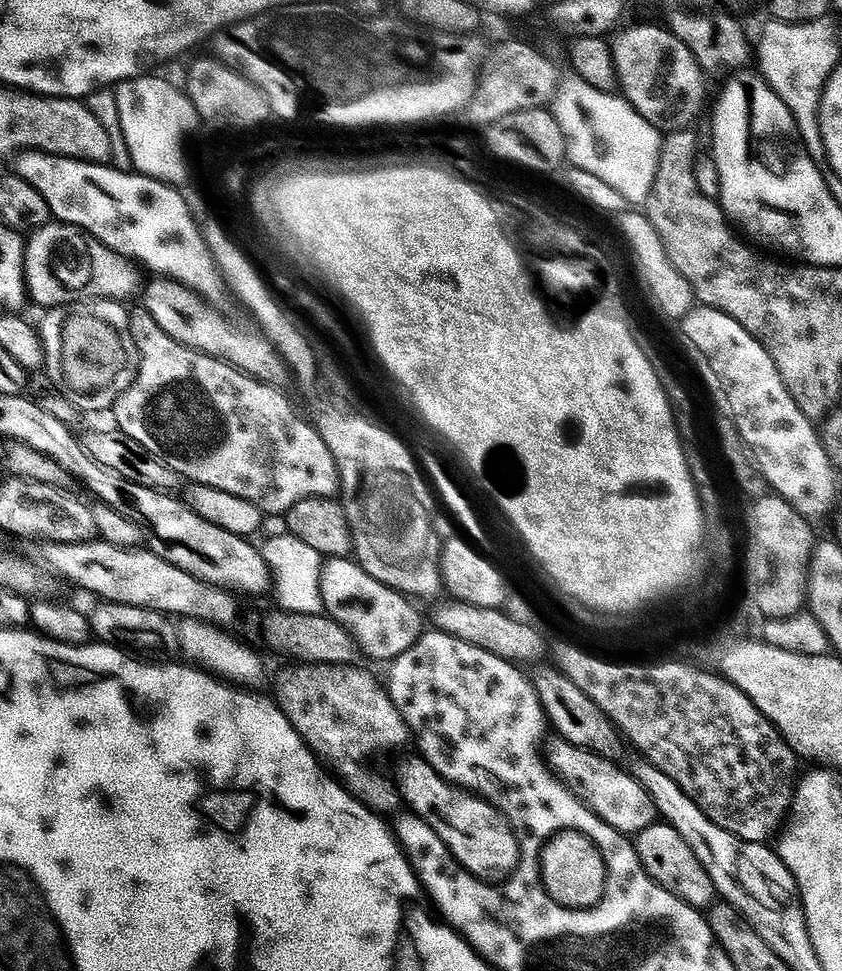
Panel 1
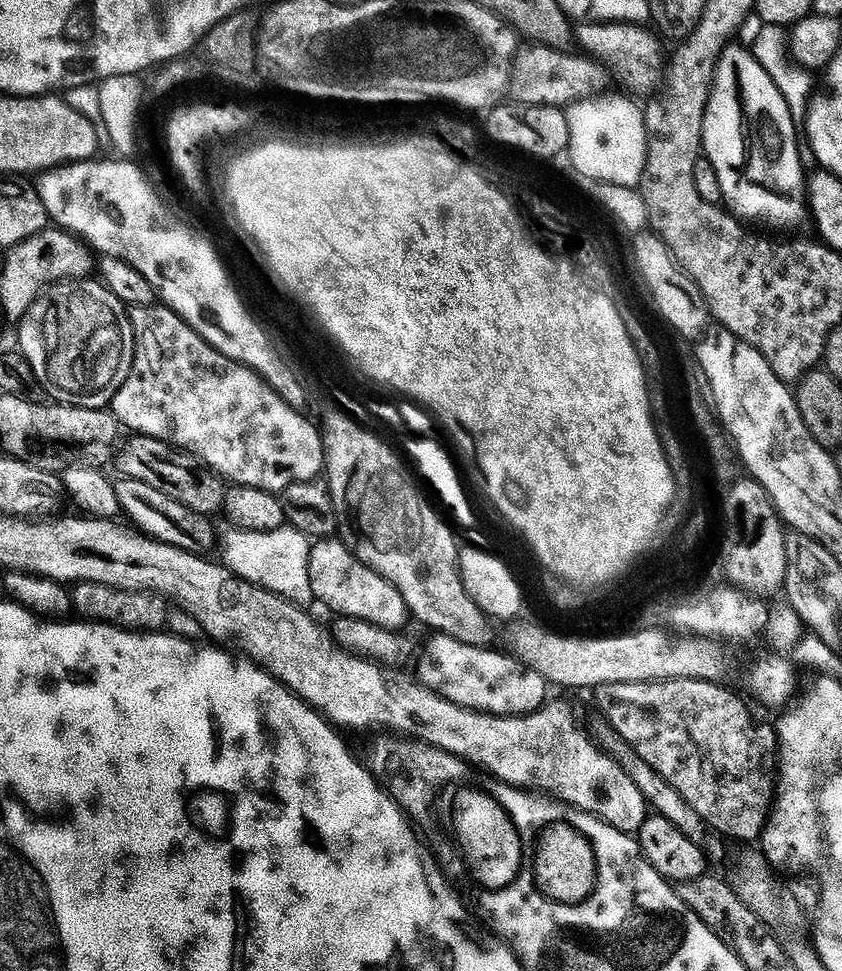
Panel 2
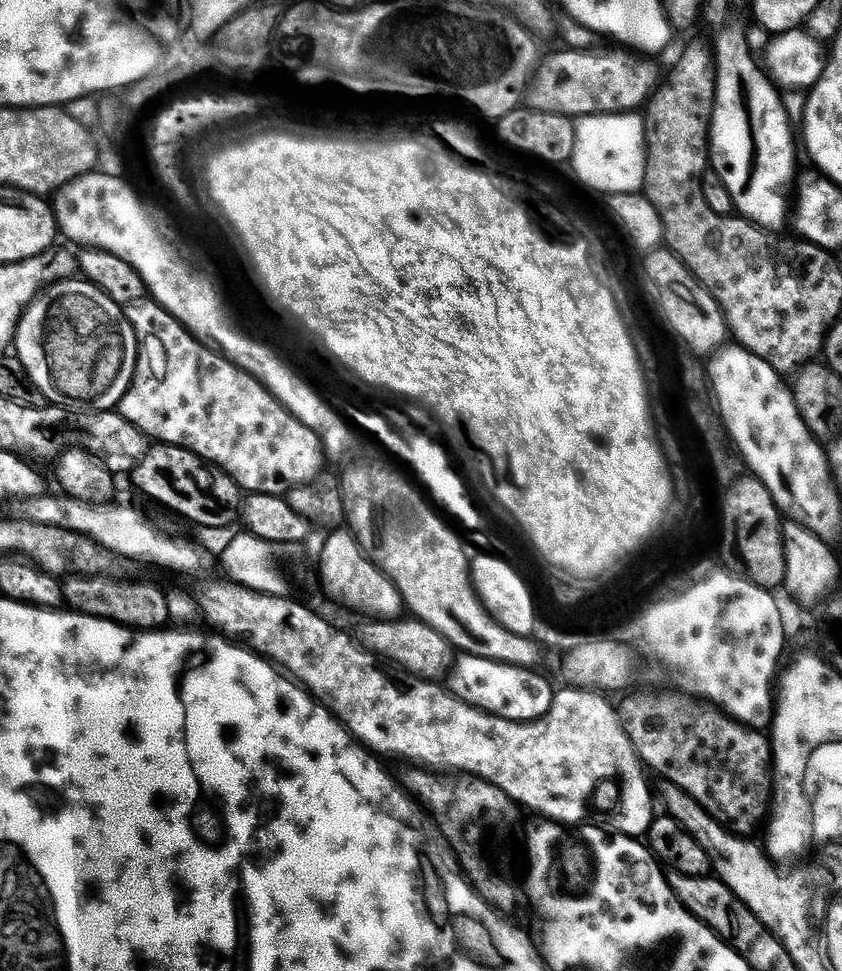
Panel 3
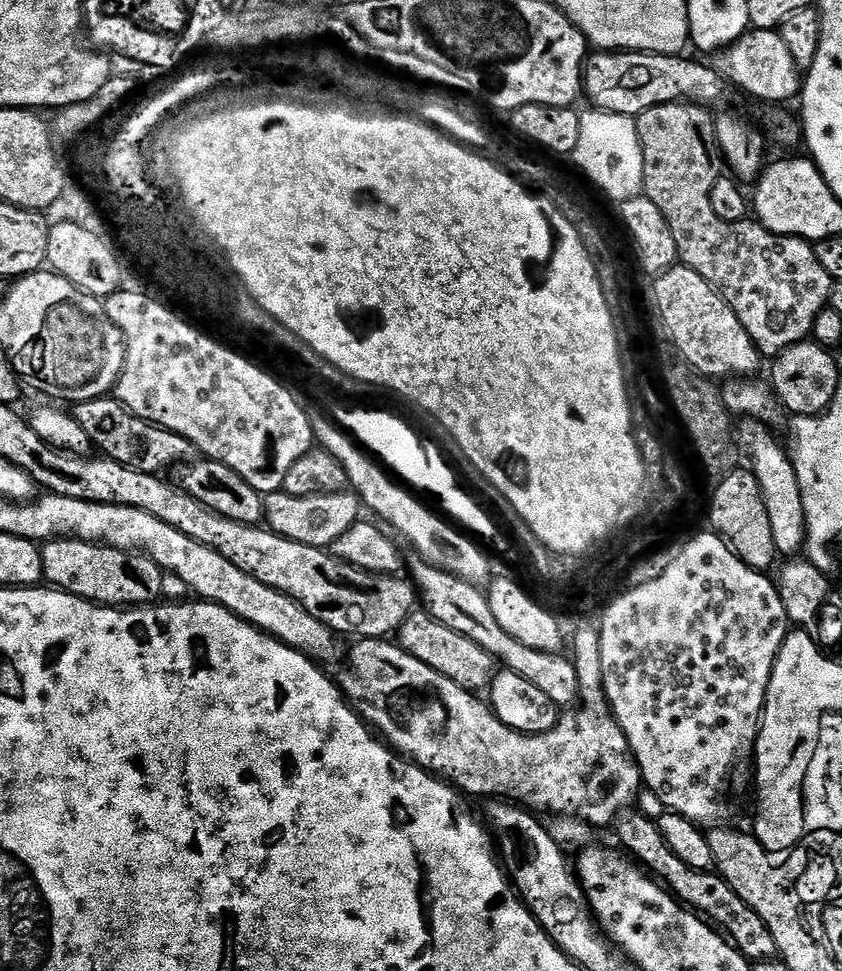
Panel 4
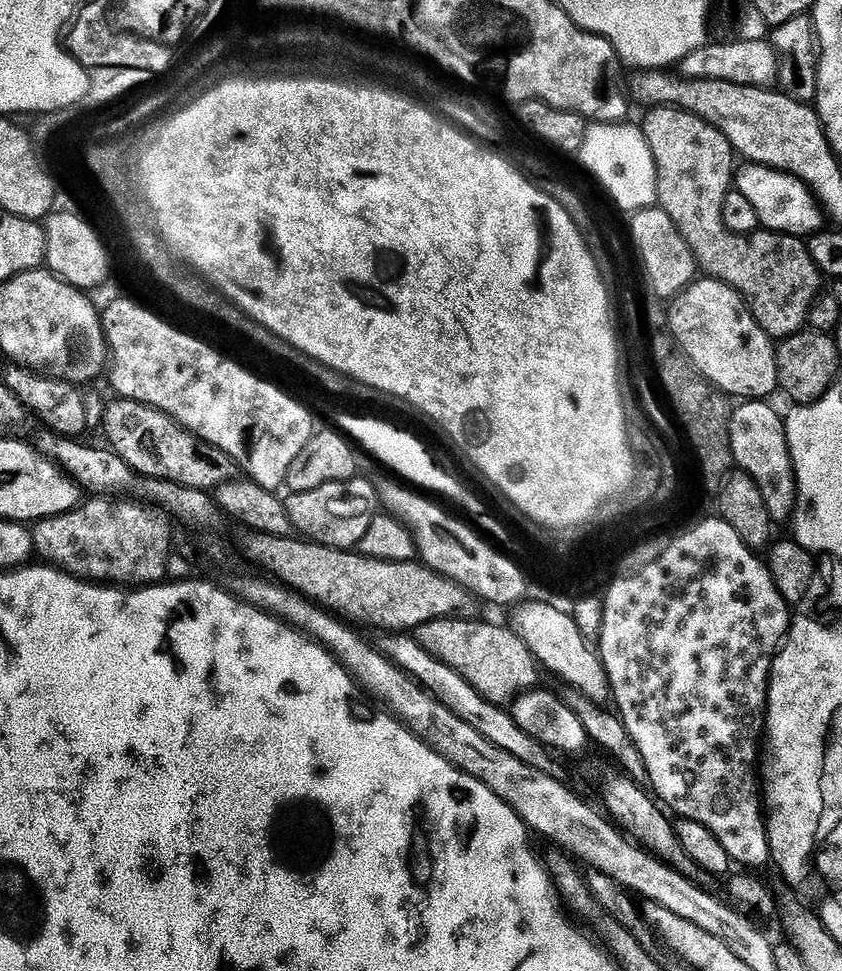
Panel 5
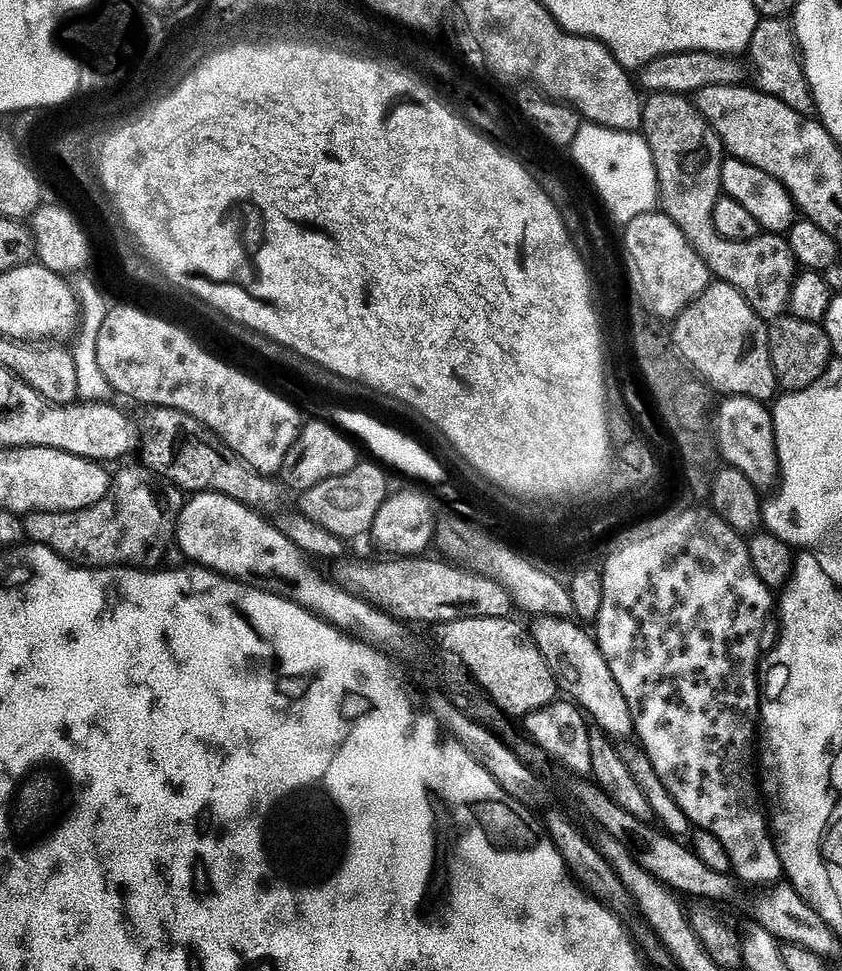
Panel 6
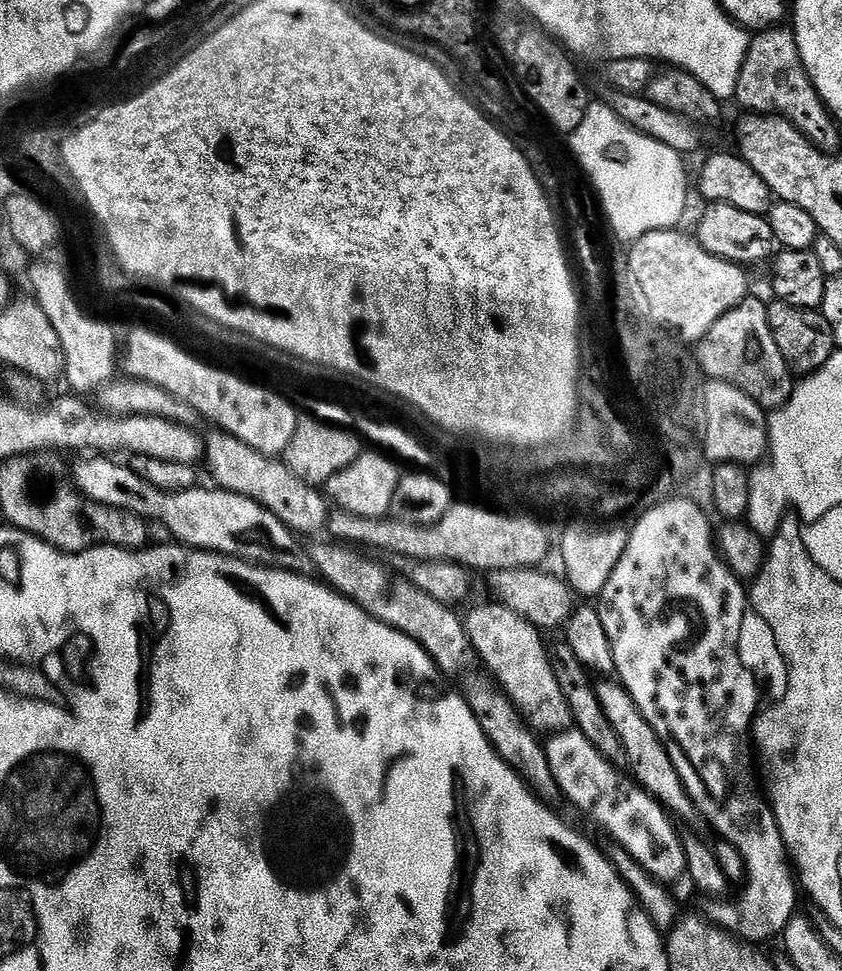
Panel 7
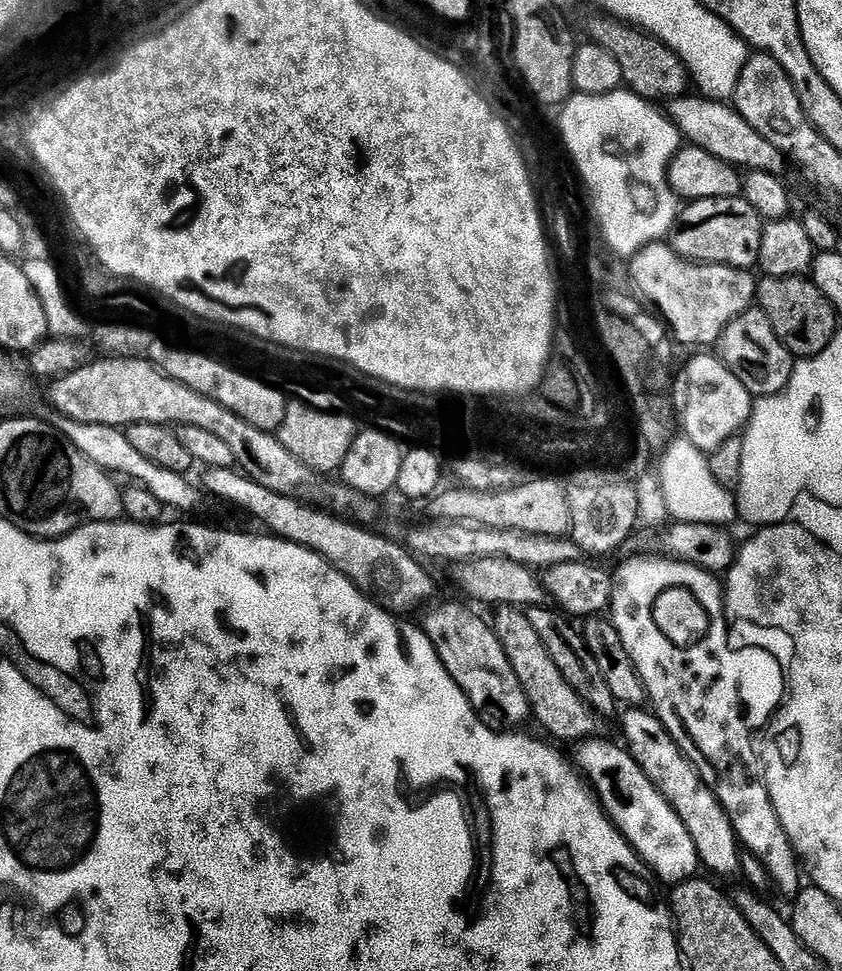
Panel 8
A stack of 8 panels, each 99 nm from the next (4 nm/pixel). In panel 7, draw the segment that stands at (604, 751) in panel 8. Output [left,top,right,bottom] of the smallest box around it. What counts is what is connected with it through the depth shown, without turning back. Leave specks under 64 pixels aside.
[546,730,687,884]

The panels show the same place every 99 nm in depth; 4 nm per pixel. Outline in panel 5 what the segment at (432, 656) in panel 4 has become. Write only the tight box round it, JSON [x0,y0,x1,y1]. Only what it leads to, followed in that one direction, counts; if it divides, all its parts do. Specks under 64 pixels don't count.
[414,618,542,706]

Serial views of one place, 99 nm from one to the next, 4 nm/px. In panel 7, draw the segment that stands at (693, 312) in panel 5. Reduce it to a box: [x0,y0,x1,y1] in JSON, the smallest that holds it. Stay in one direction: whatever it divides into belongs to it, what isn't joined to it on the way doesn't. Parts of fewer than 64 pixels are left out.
[701,300,794,410]

